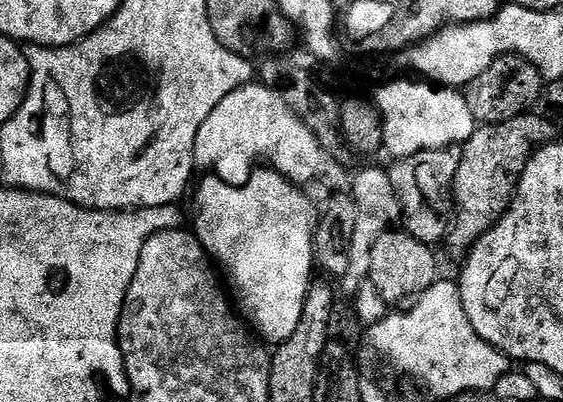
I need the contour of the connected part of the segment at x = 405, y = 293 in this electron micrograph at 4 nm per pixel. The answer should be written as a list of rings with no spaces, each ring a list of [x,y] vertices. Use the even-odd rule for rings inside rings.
[[[392,229],[381,233],[381,237],[377,237],[377,245],[373,245],[373,262],[369,264],[371,270],[369,280],[376,287],[377,293],[387,303],[388,308],[406,309],[410,307],[437,282],[441,272],[439,272],[439,263],[435,260],[435,255],[431,251],[434,250],[428,244],[417,241],[406,229]]]

